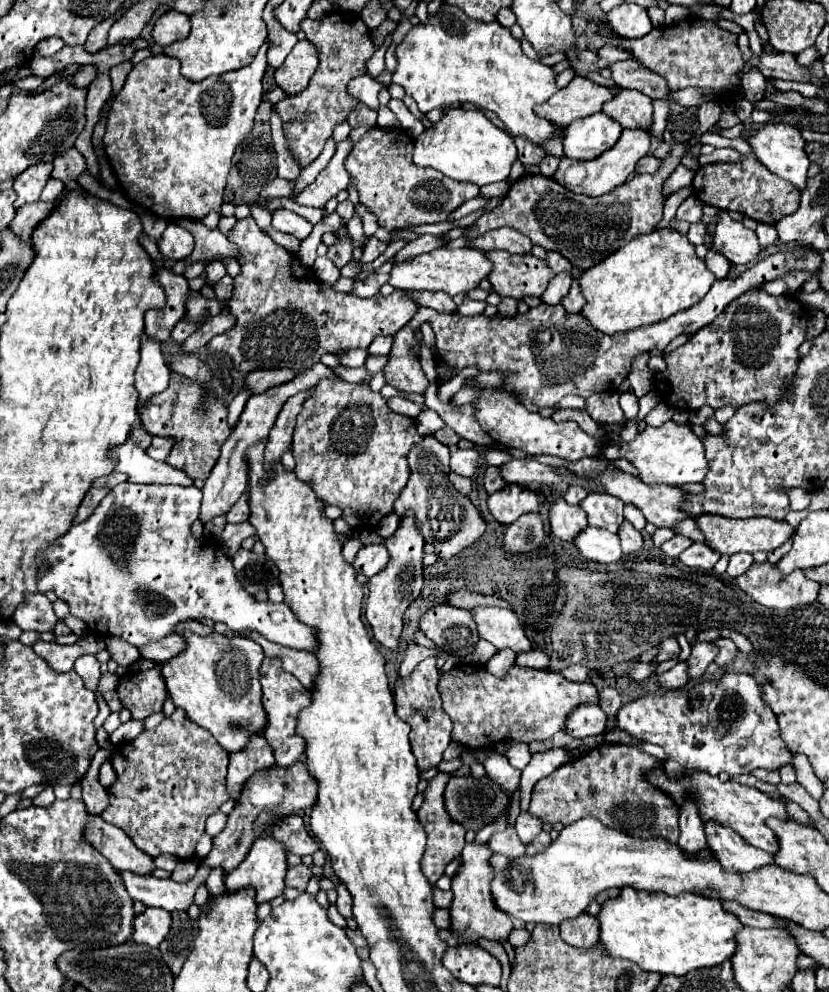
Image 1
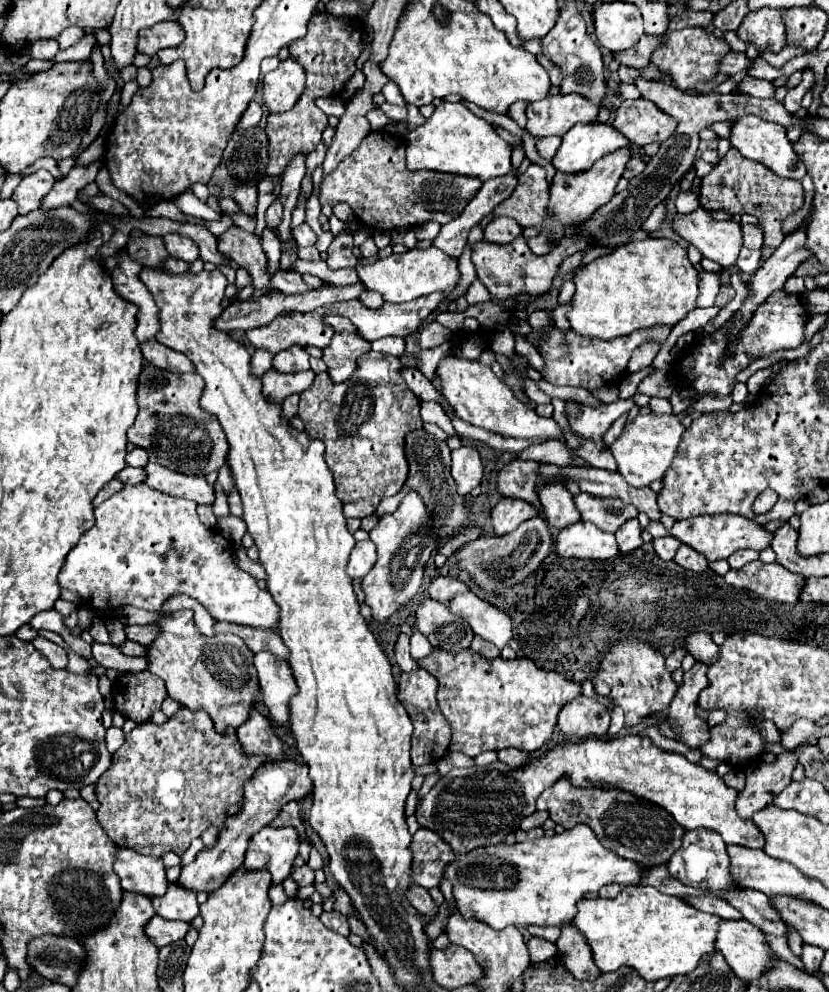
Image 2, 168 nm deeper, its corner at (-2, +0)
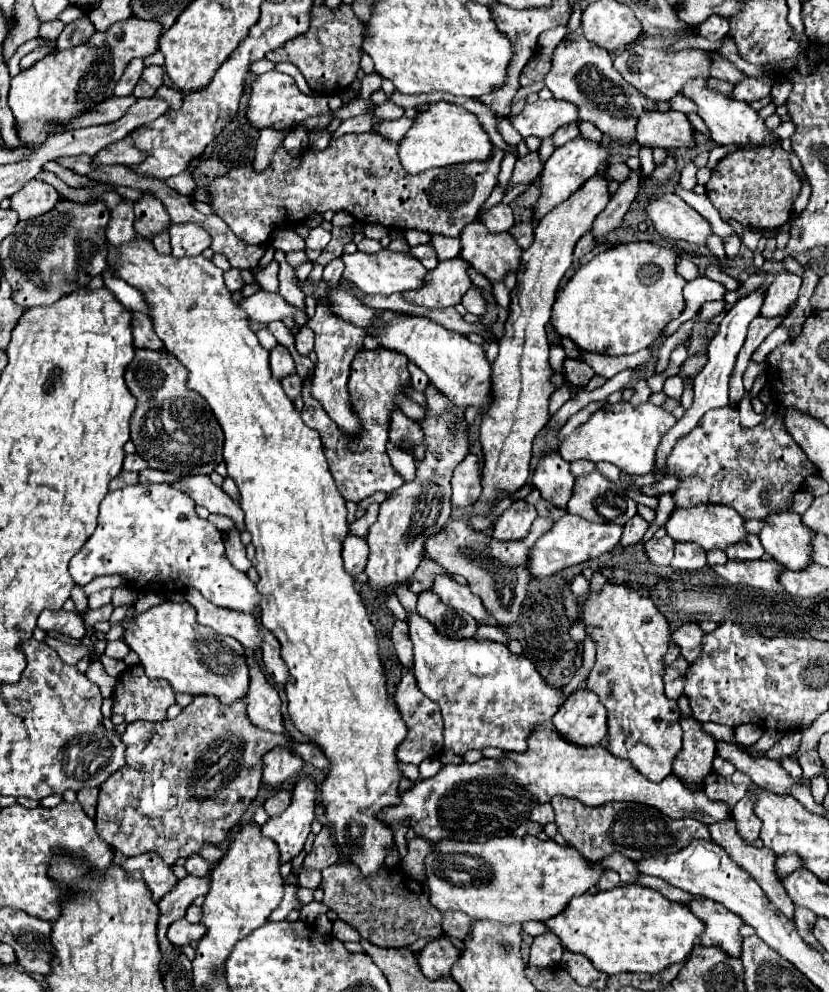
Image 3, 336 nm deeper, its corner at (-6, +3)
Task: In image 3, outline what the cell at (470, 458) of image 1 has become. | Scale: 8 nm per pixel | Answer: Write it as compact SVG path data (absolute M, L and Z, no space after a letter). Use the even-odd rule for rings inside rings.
M467 454L461 464L453 470L453 506L471 506L481 496L481 474L477 466L477 456Z

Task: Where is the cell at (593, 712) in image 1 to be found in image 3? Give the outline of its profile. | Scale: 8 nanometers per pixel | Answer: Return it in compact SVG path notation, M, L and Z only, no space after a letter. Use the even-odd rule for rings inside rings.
M585 688L569 694L551 722L563 738L575 744L593 746L607 736L607 710L599 698Z

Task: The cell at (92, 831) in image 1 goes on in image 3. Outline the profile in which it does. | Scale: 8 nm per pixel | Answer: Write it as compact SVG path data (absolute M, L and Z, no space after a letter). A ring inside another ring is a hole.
M149 852L149 854L139 854L139 856L131 856L123 862L123 868L127 874L133 872L141 872L147 888L153 894L153 900L159 902L177 882L175 874L169 870L169 866L161 860L161 856L157 856L157 852Z

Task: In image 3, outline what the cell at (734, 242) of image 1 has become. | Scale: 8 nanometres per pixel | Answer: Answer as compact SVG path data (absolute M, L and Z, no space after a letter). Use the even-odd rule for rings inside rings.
M665 194L649 202L647 214L655 230L671 240L707 244L707 238L713 234L711 224L677 194Z

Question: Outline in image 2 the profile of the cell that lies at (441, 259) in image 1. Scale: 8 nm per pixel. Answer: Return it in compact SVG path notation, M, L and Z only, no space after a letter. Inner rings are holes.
M435 247L429 249L409 249L403 255L389 255L383 259L377 259L371 265L361 265L357 263L355 267L359 281L371 289L383 295L385 301L389 303L403 303L403 301L413 301L417 297L443 291L451 293L457 283L459 283L459 269L457 269L457 259L447 257L443 251L437 251Z

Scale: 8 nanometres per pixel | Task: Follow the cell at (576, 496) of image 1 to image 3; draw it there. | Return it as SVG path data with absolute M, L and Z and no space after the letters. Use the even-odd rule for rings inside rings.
M573 460L571 462L571 474L575 478L581 478L581 476L587 476L589 472L595 470L595 464L593 462L587 462L587 460Z

